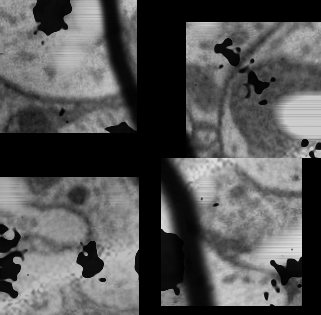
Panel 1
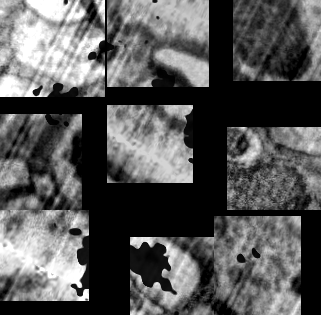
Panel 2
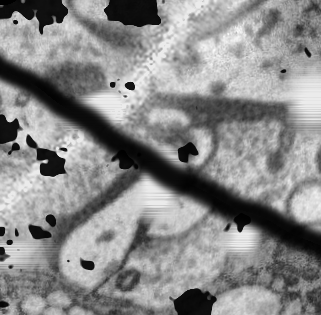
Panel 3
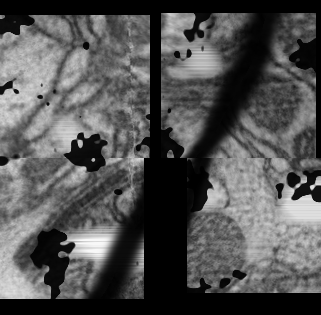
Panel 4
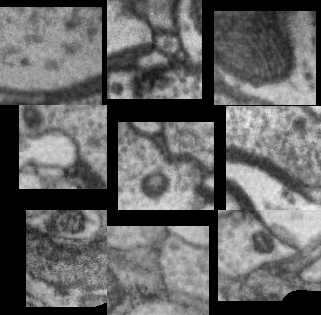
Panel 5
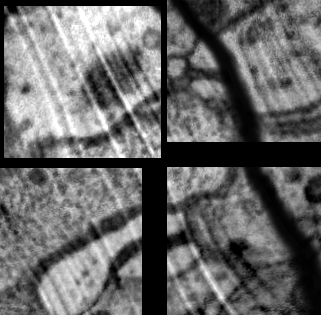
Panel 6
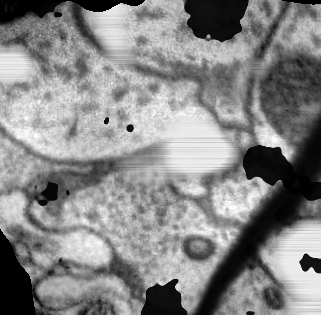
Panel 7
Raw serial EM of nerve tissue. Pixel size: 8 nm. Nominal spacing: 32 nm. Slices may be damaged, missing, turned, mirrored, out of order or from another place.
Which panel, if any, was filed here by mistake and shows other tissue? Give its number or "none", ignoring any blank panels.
4

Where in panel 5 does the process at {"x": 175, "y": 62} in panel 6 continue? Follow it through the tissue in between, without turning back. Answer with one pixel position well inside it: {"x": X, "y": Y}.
{"x": 170, "y": 44}

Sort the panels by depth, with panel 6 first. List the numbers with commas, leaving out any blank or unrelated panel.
6, 3, 2, 5, 7, 1

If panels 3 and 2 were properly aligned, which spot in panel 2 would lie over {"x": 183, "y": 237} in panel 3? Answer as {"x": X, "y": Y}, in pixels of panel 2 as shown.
{"x": 51, "y": 23}

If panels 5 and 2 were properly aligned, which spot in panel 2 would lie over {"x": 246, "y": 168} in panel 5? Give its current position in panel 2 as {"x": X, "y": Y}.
{"x": 195, "y": 57}

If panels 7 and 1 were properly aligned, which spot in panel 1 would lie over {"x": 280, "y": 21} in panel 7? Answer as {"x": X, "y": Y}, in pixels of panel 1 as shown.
{"x": 273, "y": 29}

